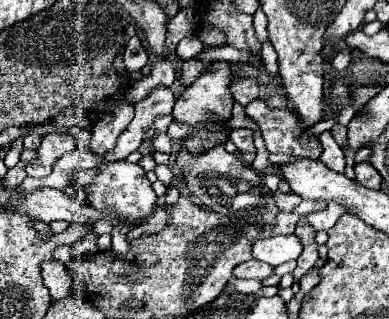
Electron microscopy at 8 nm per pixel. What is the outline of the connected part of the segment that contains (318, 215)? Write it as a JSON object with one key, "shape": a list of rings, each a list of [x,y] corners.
{"shape":[[[331,201],[324,210],[309,213],[305,221],[307,221],[308,225],[313,225],[317,232],[327,231],[327,229],[331,229],[335,225],[338,218],[345,214],[345,212],[349,212],[345,206]]]}

